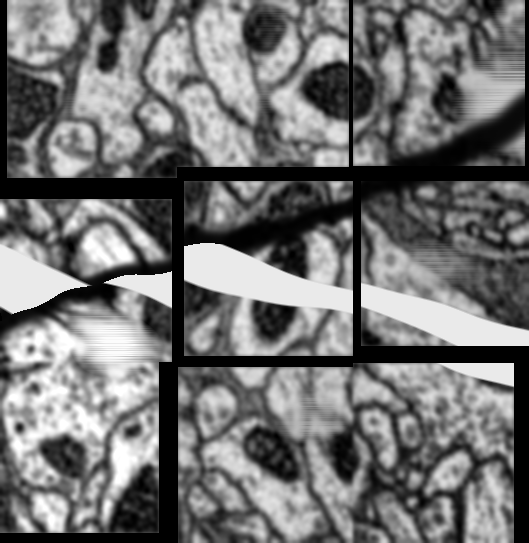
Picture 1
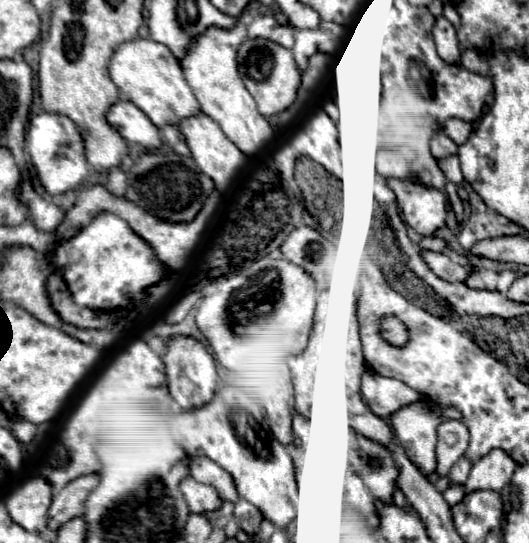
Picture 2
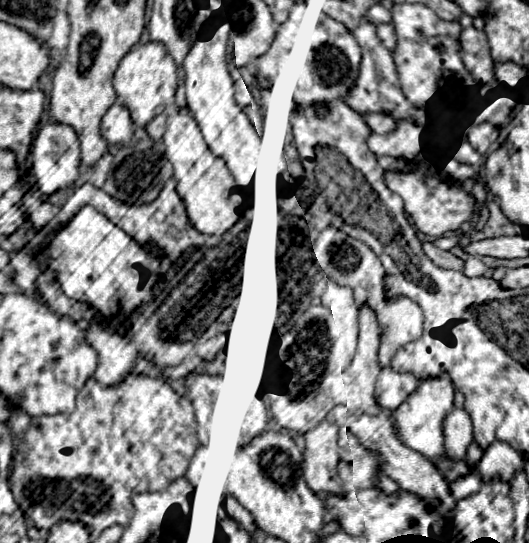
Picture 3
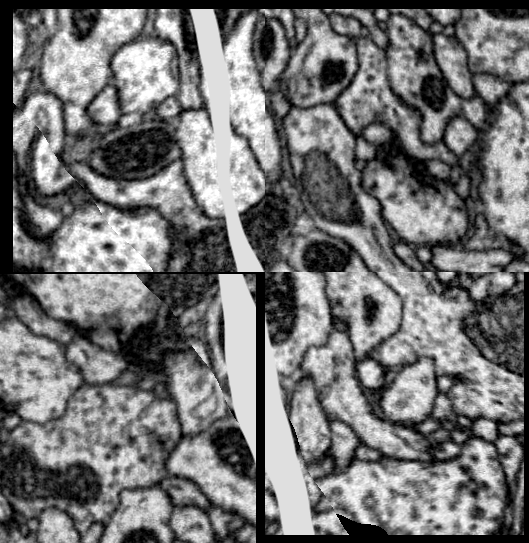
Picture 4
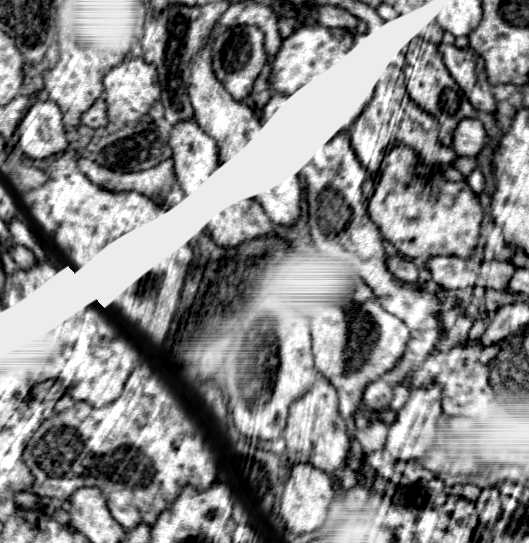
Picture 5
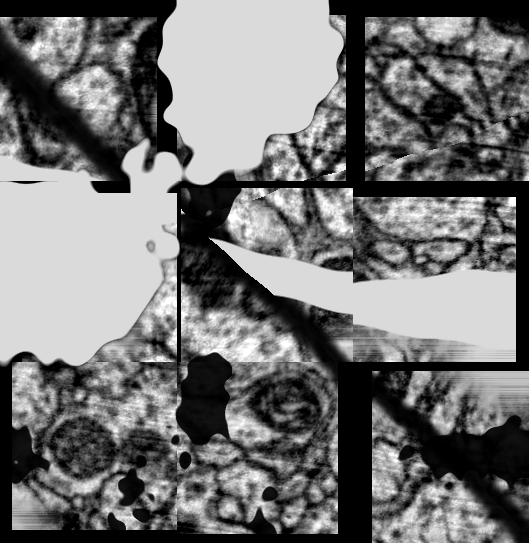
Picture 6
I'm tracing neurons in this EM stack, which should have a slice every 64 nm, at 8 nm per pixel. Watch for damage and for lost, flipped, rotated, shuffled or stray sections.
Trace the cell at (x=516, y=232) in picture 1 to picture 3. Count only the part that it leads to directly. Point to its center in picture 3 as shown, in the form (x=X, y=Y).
(x=523, y=277)

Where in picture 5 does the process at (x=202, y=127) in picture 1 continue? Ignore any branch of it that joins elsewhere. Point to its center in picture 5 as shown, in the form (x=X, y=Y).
(x=230, y=216)

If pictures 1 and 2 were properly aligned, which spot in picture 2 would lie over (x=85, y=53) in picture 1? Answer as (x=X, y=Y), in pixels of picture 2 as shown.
(x=49, y=40)

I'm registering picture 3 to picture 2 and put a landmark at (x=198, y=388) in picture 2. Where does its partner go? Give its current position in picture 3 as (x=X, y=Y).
(x=246, y=441)

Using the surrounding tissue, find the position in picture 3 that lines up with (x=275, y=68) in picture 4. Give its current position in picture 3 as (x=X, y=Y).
(x=257, y=47)

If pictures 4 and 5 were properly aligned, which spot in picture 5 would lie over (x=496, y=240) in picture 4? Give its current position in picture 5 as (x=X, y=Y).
(x=504, y=244)

